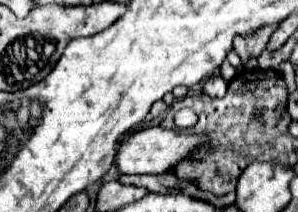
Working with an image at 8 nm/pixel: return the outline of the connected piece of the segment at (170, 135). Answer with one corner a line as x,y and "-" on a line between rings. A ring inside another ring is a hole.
147,127
141,131
135,131
127,137
127,141
123,141
117,149
115,155
115,165
121,173
125,175
155,175
155,173
165,173
167,169
175,167
183,157
187,157
191,153
191,149
195,149
195,145
203,145
205,137
197,137
191,135
187,131
167,131
163,127

